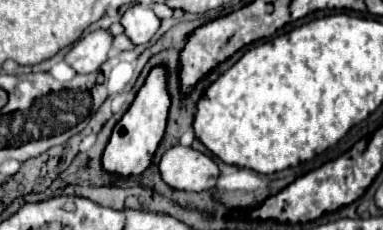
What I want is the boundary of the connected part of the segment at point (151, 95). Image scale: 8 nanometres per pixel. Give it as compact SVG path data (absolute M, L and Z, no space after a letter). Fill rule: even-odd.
M157 65L149 71L135 101L131 103L131 107L119 119L119 123L115 125L115 129L111 133L111 139L103 153L105 171L119 173L119 175L137 175L137 173L145 171L157 151L157 145L159 145L163 133L165 133L169 107L171 107L171 95L167 89L167 69L163 65Z

